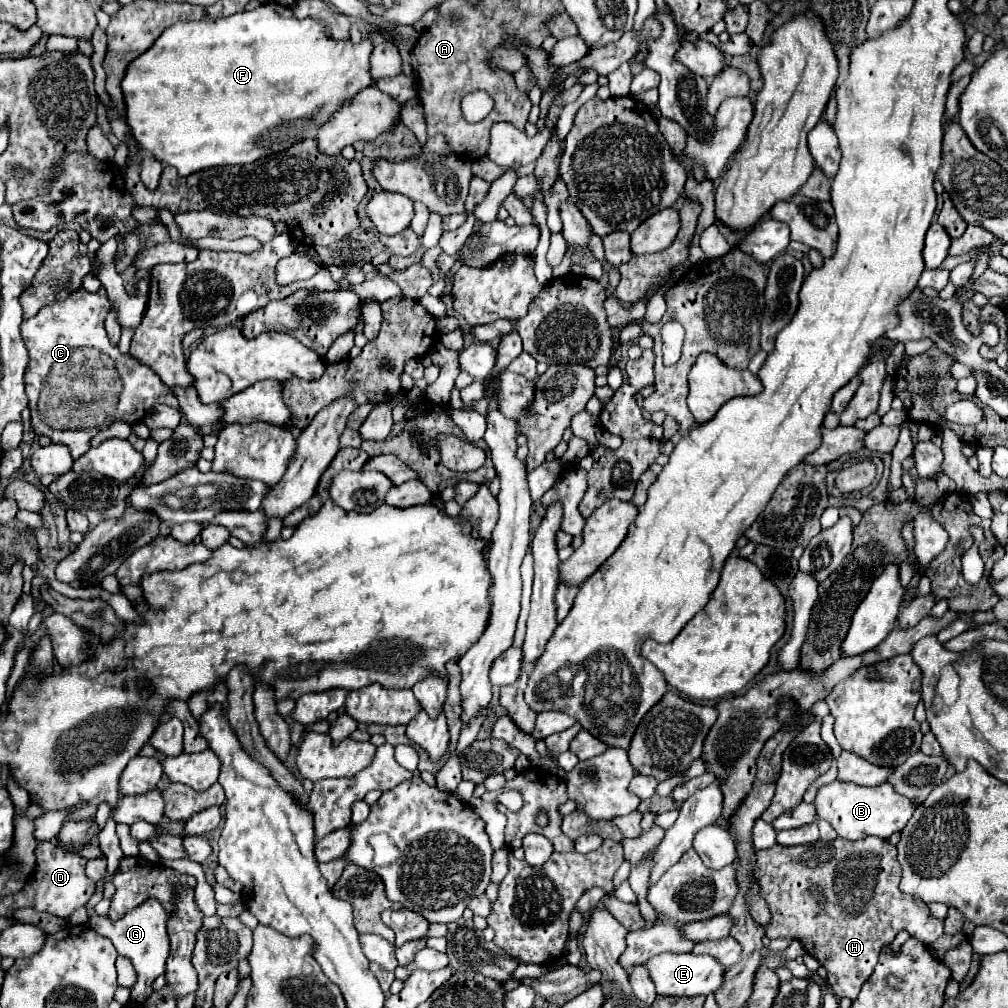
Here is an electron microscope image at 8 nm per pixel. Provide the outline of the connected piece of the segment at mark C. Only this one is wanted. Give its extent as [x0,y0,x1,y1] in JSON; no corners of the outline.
[20,288,178,460]

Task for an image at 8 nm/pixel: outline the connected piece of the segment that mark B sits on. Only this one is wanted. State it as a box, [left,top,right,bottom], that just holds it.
[814,782,916,840]

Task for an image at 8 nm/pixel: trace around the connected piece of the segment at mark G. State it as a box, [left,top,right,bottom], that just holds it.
[88,898,170,1002]

